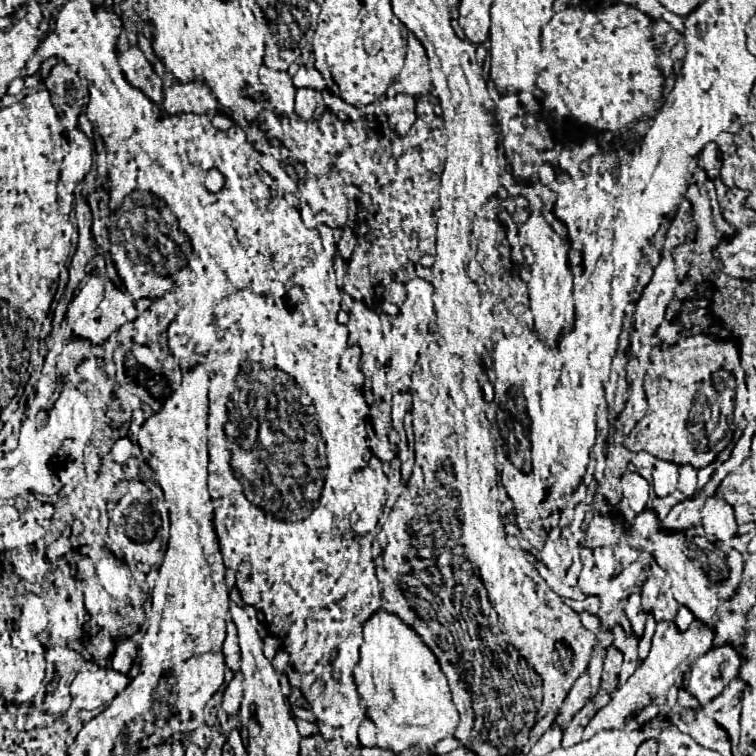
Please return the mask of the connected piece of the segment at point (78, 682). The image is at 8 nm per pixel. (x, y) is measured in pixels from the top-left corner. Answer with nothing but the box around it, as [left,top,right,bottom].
[71,666,131,710]

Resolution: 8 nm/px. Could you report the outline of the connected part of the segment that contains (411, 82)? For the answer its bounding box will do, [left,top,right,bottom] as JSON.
[387,36,431,96]

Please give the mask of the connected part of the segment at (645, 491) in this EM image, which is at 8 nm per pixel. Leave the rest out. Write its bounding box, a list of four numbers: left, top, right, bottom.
[621,470,653,506]

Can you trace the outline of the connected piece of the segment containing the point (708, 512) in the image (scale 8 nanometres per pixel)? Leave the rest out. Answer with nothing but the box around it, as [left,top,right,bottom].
[703,498,739,540]

